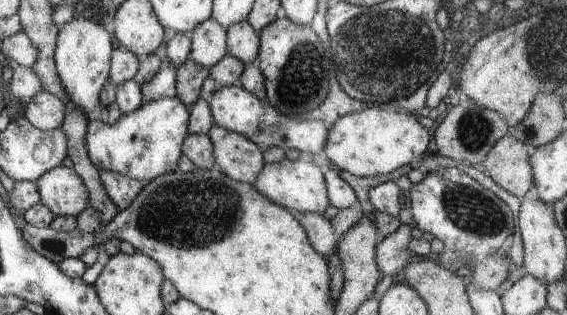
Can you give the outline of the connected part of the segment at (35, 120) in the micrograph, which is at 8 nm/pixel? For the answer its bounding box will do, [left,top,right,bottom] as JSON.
[23,89,66,130]

